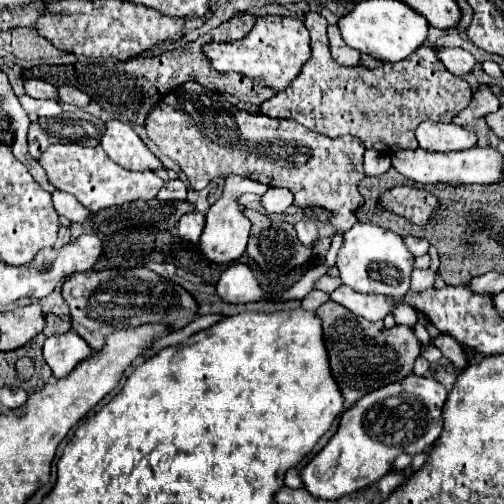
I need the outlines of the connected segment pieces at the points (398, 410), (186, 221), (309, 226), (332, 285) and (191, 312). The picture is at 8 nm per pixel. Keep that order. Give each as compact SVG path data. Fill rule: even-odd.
M407 376L401 382L387 384L387 388L379 388L379 392L369 392L359 404L343 412L339 428L329 444L303 468L301 478L305 488L313 496L335 500L379 482L401 452L415 456L433 446L439 436L445 400L447 390L433 376ZM431 426L435 428L429 430Z
M191 212L191 214L185 214L179 224L177 224L177 236L185 242L191 242L191 244L197 244L201 234L203 234L203 228L205 228L205 216L199 214L199 212Z
M301 220L301 222L297 222L295 224L295 230L297 230L297 236L299 236L299 242L301 244L313 246L317 242L317 238L319 238L313 220Z
M329 274L321 276L317 282L315 282L315 290L323 290L323 292L333 292L335 288L341 286L341 278L331 278Z
M149 268L103 272L87 270L67 278L61 292L71 310L73 330L77 330L93 350L101 350L105 336L113 330L141 326L147 322L165 322L173 330L179 330L193 322L197 312L197 304L185 288L161 278Z

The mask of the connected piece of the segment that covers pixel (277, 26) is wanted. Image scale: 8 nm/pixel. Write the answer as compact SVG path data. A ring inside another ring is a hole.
M289 16L257 18L253 30L243 40L231 44L206 43L202 51L211 58L217 72L239 72L247 78L259 80L277 92L283 90L299 74L299 68L311 58L309 32L305 24Z

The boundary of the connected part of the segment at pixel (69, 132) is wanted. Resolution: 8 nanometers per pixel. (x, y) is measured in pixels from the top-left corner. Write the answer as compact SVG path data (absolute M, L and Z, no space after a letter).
M69 114L69 118L39 118L31 124L27 140L29 154L39 160L41 154L51 144L81 144L81 146L97 146L103 136L103 120L83 114Z

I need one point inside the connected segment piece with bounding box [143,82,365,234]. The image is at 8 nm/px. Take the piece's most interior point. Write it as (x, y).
(208, 137)

